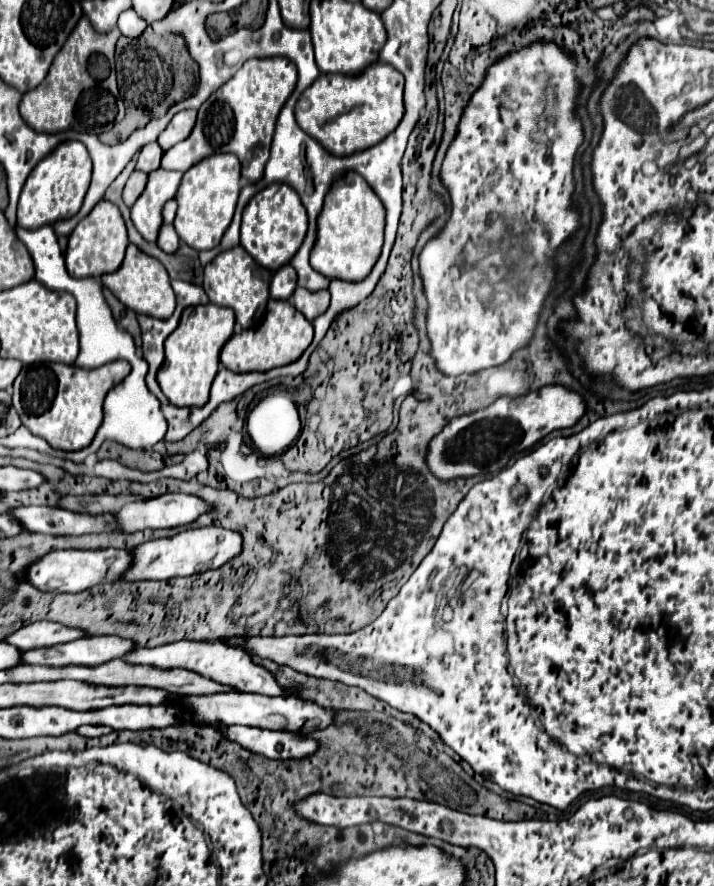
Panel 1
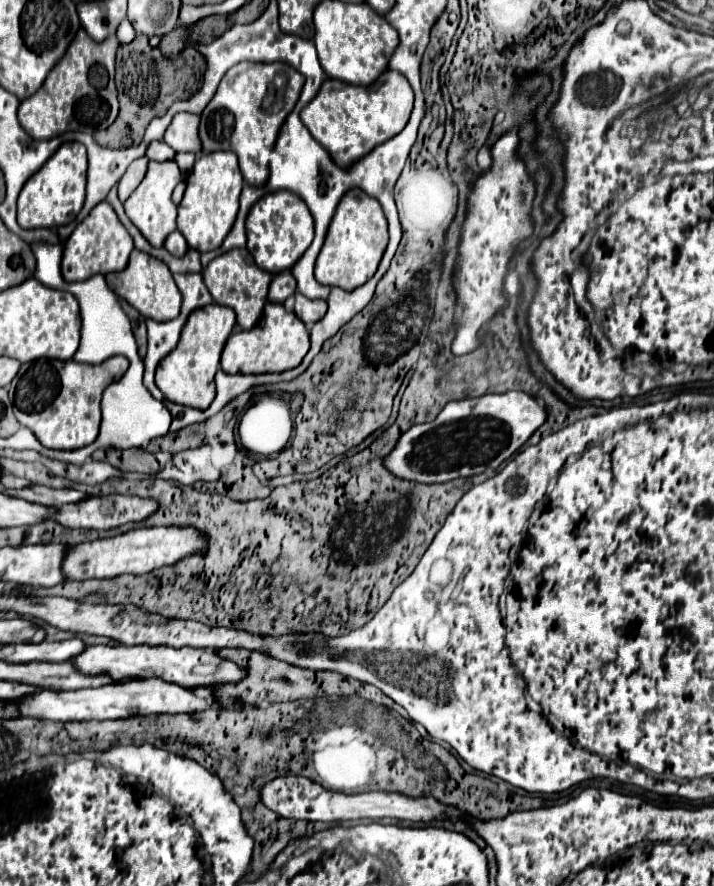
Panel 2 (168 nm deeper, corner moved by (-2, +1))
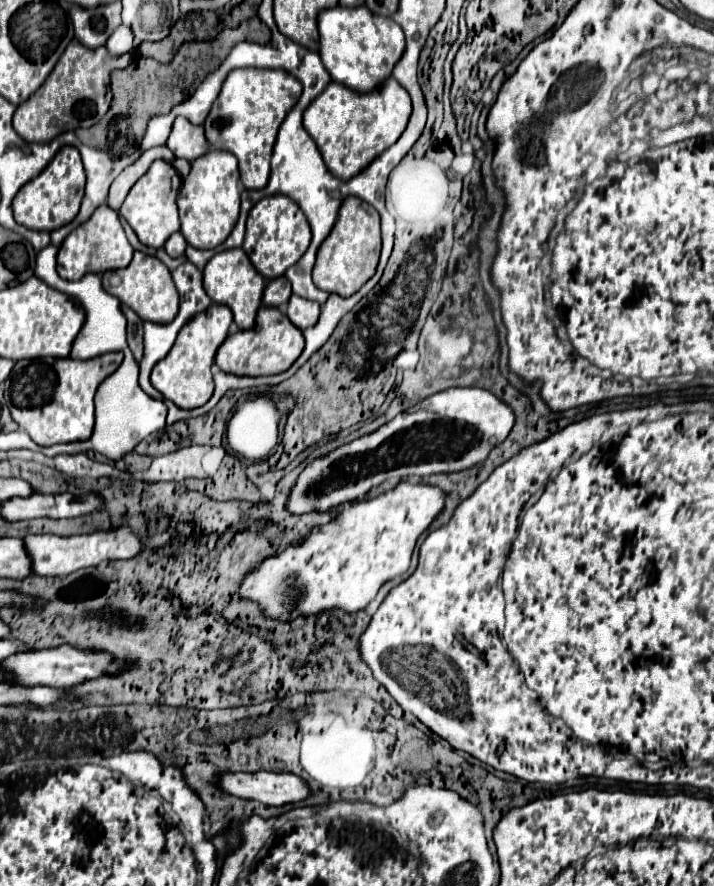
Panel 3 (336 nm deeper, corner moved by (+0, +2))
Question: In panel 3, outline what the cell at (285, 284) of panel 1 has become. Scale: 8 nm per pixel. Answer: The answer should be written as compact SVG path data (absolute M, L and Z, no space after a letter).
M282 276L282 278L274 278L266 284L266 290L264 290L264 304L268 306L282 306L290 300L292 296L292 286L290 282Z

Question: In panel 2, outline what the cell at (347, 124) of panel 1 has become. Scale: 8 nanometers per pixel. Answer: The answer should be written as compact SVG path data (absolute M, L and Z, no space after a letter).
M388 69L384 71L384 75L380 75L380 79L376 79L376 83L367 87L328 79L322 85L320 93L302 109L300 117L308 131L312 133L312 137L332 155L334 163L338 167L350 167L364 155L368 155L374 147L392 139L406 127L412 113L412 103L414 93L408 79Z

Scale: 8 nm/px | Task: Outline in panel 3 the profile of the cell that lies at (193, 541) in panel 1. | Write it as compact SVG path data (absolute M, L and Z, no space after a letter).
M130 526L114 528L108 532L92 532L92 534L80 534L80 536L54 536L54 534L36 534L36 536L26 536L26 550L32 558L32 570L38 576L66 576L72 574L74 570L86 568L86 566L98 566L102 562L112 562L112 560L130 560L142 554L146 544L142 542L140 536L132 532Z

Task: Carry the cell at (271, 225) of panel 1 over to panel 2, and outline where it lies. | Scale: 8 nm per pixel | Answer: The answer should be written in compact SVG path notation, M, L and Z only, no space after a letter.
M274 191L264 195L248 213L246 219L248 251L252 253L258 267L276 275L292 269L292 265L304 255L314 239L314 221L306 203L290 191Z

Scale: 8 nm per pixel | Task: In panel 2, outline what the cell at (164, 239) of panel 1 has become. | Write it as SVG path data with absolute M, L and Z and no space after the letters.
M180 231L170 233L164 247L168 249L168 253L172 253L176 257L180 257L180 255L184 255L184 251L188 251L188 243L186 243L186 239L184 239L184 235Z

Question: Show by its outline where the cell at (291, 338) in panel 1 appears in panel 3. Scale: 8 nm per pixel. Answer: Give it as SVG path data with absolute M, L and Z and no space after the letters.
M262 306L256 316L256 324L250 330L238 330L230 334L216 352L216 364L224 372L238 376L268 376L288 370L304 350L304 334L298 330L286 314L278 308Z

